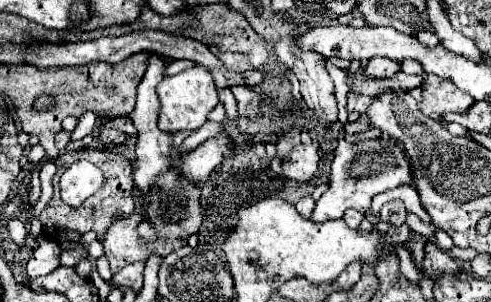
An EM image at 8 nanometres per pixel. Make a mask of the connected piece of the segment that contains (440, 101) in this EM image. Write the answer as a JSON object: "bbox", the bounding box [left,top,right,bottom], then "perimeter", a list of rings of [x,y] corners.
{"bbox":[419,74,473,118],"perimeter":[[[428,74],[422,85],[422,100],[419,109],[425,116],[437,118],[447,112],[467,112],[473,106],[473,98],[453,86],[450,80],[443,80],[435,74]]]}

